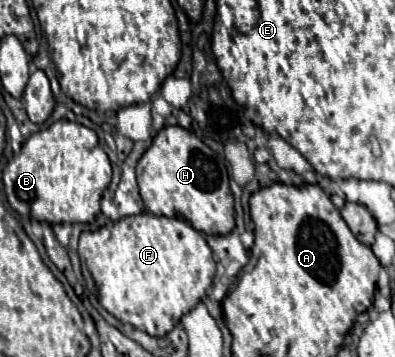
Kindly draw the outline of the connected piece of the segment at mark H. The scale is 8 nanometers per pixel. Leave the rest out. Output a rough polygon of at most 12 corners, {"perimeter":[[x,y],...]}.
{"perimeter":[[162,129],[136,175],[152,215],[204,235],[234,229],[226,165]]}

